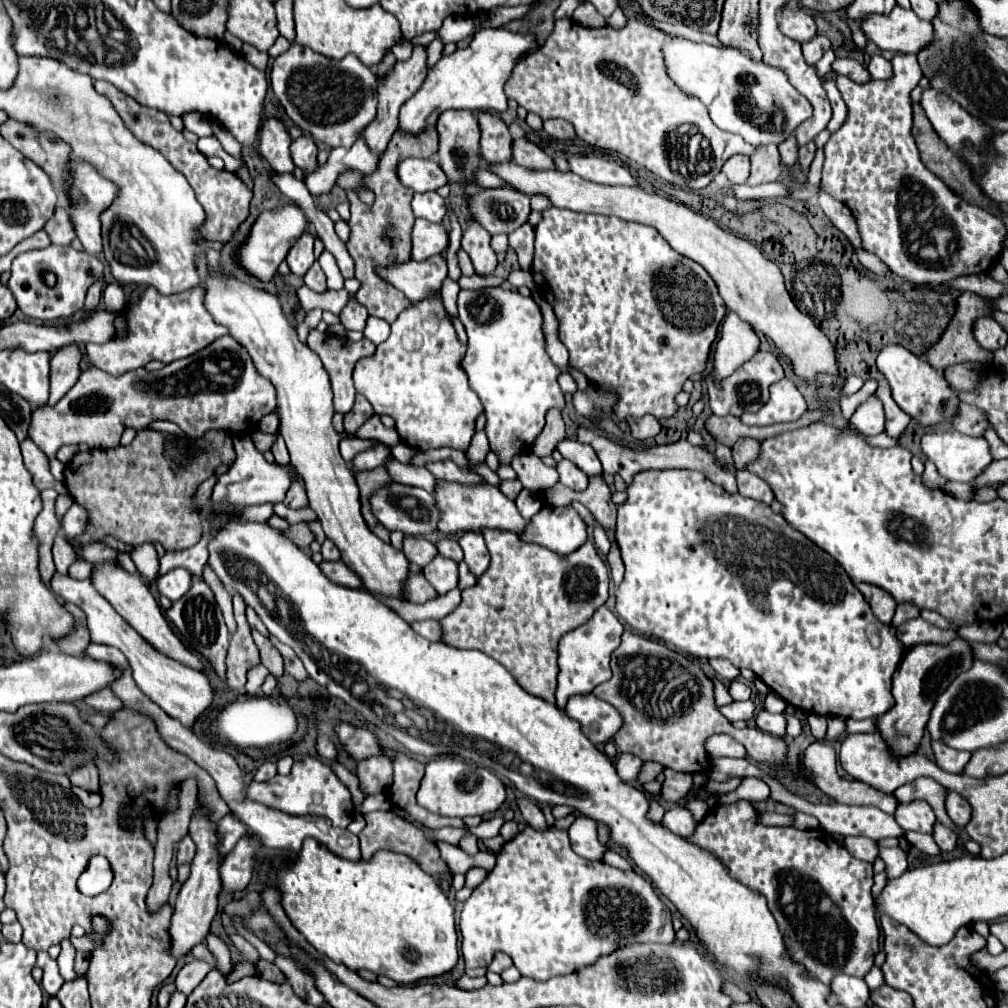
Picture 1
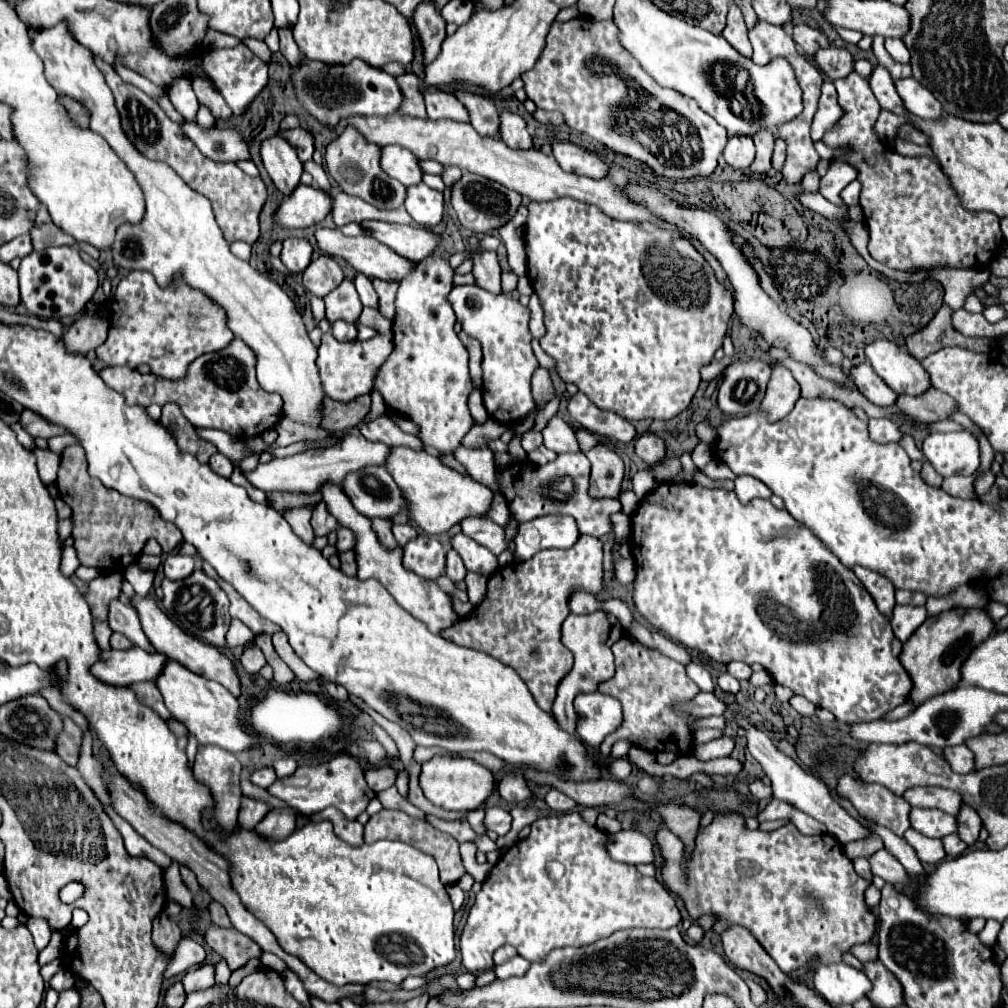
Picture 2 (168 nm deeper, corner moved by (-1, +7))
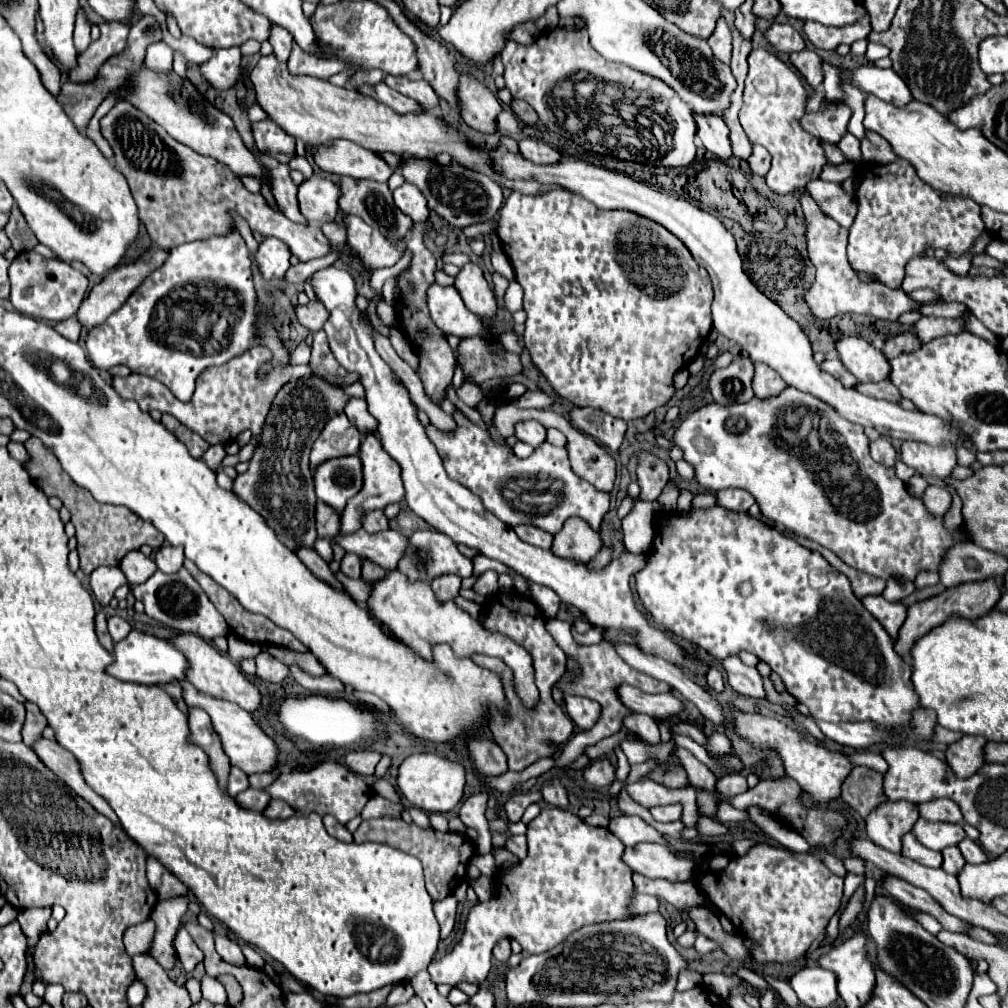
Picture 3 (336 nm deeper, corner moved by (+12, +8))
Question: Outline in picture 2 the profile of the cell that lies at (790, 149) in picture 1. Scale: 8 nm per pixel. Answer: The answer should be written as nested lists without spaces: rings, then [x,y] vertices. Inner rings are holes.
[[[777,139],[775,141],[775,153],[773,153],[773,167],[781,169],[785,163],[785,141]]]

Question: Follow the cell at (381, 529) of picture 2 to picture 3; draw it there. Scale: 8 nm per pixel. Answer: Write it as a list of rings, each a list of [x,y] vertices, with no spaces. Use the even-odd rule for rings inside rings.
[[[362,560],[362,580],[366,580],[366,582],[376,582],[376,580],[384,578],[384,574],[386,574],[386,572],[384,572],[380,566],[374,566],[372,562]]]

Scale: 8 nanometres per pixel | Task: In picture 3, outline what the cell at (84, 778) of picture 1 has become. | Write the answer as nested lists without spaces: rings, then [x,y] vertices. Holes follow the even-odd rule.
[[[24,702],[24,706],[26,706],[26,720],[22,726],[22,740],[26,746],[32,746],[42,736],[42,730],[46,726],[46,718],[42,716],[42,712],[38,710],[36,704]]]

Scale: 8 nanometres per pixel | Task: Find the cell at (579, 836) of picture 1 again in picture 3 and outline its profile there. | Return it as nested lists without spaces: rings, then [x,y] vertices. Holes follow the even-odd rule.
[[[638,844],[626,848],[624,862],[648,878],[662,878],[668,882],[694,880],[696,864],[686,858],[678,858],[672,850],[662,844]]]

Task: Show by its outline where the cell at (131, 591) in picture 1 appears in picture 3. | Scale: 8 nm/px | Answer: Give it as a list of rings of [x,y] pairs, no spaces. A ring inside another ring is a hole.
[[[180,634],[172,642],[190,660],[190,670],[188,670],[186,678],[188,678],[188,682],[192,682],[196,686],[196,690],[200,690],[202,694],[208,694],[212,698],[234,702],[234,704],[238,704],[240,708],[244,708],[248,712],[256,712],[262,706],[262,694],[260,694],[260,690],[240,672],[240,668],[228,656],[222,656],[206,640],[202,640],[196,634]]]

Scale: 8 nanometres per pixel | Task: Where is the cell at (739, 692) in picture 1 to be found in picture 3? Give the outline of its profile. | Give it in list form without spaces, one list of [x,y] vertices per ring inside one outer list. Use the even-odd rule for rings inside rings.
[[[712,668],[712,670],[708,672],[706,682],[708,682],[708,686],[710,686],[712,690],[716,690],[716,692],[722,692],[722,690],[724,690],[724,678],[722,678],[720,670],[716,670],[716,668]]]

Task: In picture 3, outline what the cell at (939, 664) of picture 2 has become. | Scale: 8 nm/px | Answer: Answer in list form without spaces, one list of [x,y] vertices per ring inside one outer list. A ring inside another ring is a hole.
[[[986,578],[986,580],[976,580],[976,582],[964,582],[960,586],[954,586],[954,588],[948,588],[944,590],[942,594],[938,596],[932,596],[928,600],[920,600],[912,606],[908,606],[908,612],[906,612],[906,622],[902,624],[900,628],[900,636],[898,636],[898,642],[896,642],[896,650],[908,658],[910,654],[910,648],[912,644],[924,636],[926,632],[930,632],[932,628],[936,628],[938,624],[942,624],[944,620],[950,618],[950,614],[960,614],[964,618],[978,618],[982,614],[988,614],[1000,600],[1002,596],[1002,582],[996,580],[996,578]]]

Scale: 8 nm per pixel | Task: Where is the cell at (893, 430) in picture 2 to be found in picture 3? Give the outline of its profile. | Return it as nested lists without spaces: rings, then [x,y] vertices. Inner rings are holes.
[[[880,436],[878,440],[870,442],[870,452],[872,452],[872,458],[876,462],[880,462],[882,466],[888,466],[888,468],[894,468],[896,464],[896,450],[892,446],[892,442],[884,436]]]

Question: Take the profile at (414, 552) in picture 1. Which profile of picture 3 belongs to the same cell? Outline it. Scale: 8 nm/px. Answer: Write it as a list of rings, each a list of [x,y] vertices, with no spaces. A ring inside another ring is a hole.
[[[372,510],[364,514],[362,518],[362,528],[368,532],[378,532],[378,530],[388,530],[388,518],[384,516],[382,510]]]

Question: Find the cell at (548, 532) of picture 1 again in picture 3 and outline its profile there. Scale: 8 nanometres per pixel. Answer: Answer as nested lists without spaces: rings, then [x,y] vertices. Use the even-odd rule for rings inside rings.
[[[516,526],[514,532],[518,534],[518,538],[522,538],[524,542],[532,544],[532,546],[540,546],[540,548],[550,548],[552,546],[552,534],[536,528],[536,526]]]

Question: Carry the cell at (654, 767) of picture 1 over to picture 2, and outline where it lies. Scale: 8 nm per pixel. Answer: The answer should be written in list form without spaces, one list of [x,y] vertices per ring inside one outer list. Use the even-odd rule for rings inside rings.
[[[667,803],[667,805],[658,805],[654,807],[665,823],[671,825],[671,831],[675,835],[681,835],[685,841],[685,855],[691,856],[691,851],[695,847],[695,837],[697,834],[697,825],[701,821],[701,813],[689,805],[677,805],[677,803]]]

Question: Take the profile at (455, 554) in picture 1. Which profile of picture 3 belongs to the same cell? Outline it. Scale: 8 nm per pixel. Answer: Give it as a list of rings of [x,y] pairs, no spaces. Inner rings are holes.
[[[446,574],[434,578],[432,582],[432,592],[436,594],[436,598],[440,598],[440,602],[454,600],[458,596],[458,590],[460,590],[460,578],[456,578],[456,574]]]

